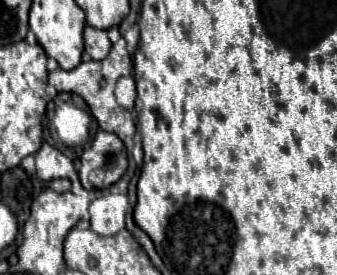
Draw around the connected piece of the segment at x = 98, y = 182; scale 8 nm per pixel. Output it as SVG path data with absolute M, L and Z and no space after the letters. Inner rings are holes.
M98 130L80 162L80 182L84 188L108 188L118 182L128 168L126 146L116 134Z

